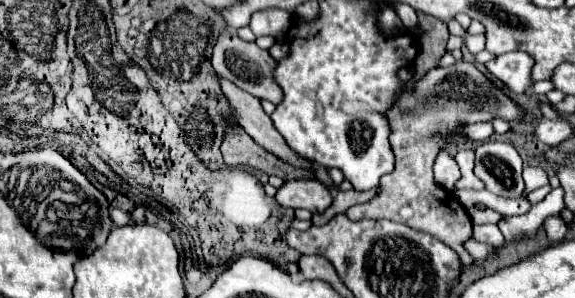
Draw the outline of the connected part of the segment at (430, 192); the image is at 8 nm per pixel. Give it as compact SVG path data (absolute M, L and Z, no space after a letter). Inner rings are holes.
M462 61L452 67L436 67L428 71L428 75L424 75L424 79L420 79L414 87L416 89L412 93L402 91L396 105L388 111L388 119L392 125L390 145L396 155L394 171L384 175L384 179L380 181L382 193L378 197L364 205L350 207L346 215L352 221L390 219L396 223L404 223L446 243L460 255L460 261L464 265L472 265L474 257L464 249L464 243L472 239L472 221L464 207L448 207L450 193L434 181L434 159L428 159L428 143L444 143L446 139L442 139L442 135L448 135L448 131L452 131L452 127L456 127L458 123L492 121L494 117L520 121L526 119L526 113L500 89L496 89L474 65ZM420 143L424 143L424 147L420 147Z

